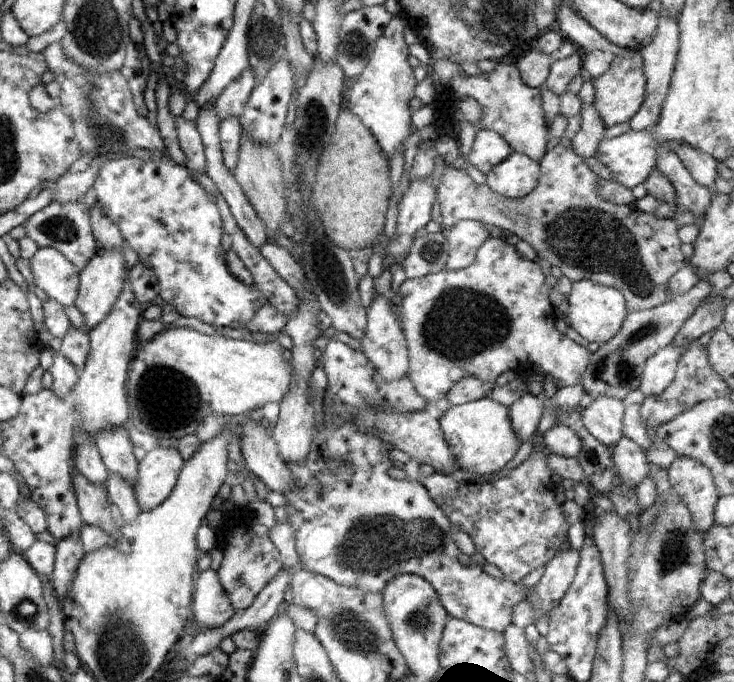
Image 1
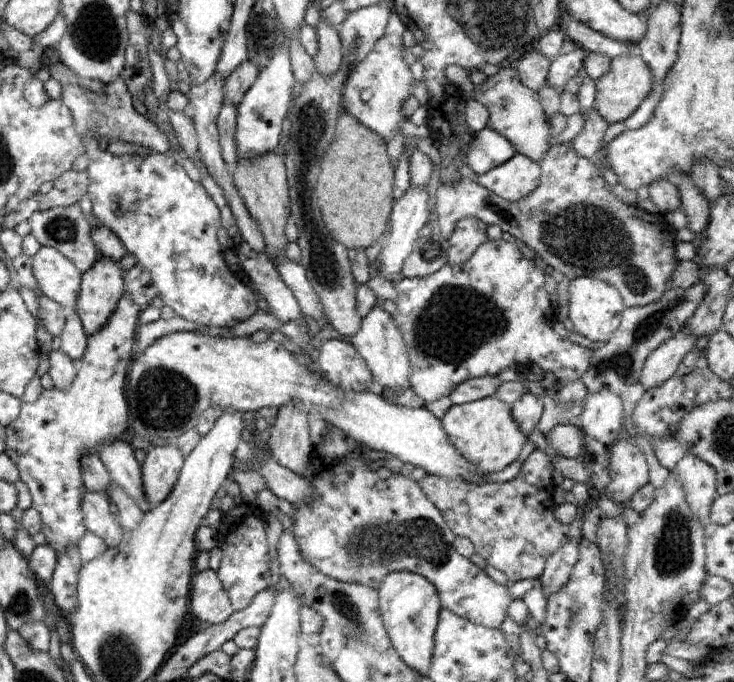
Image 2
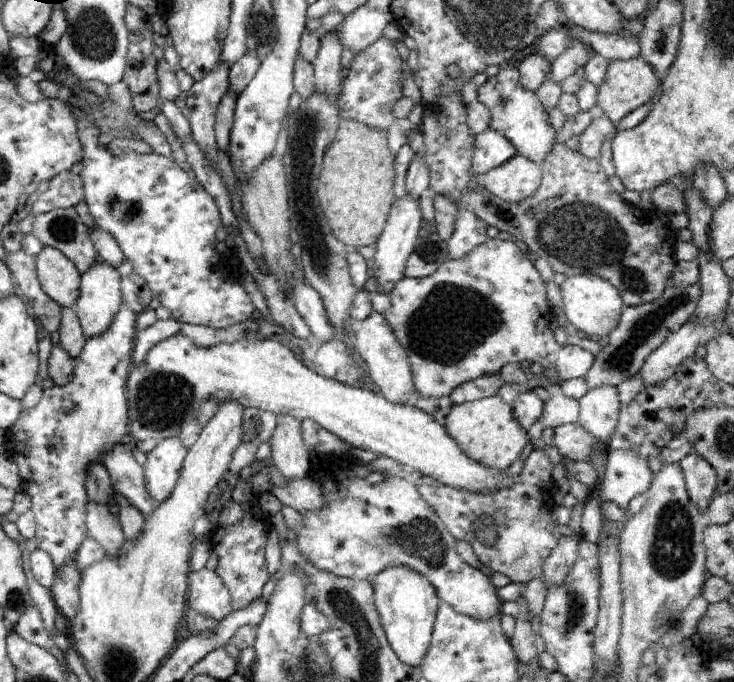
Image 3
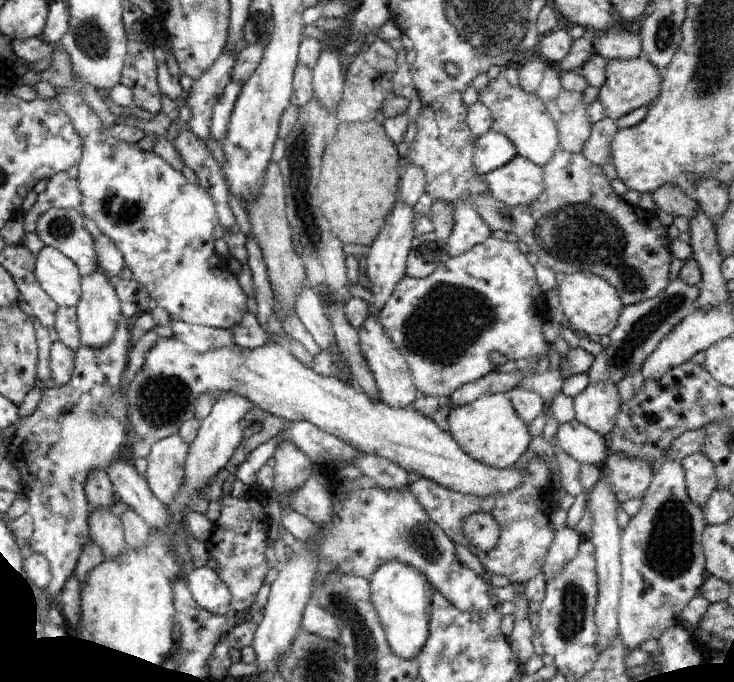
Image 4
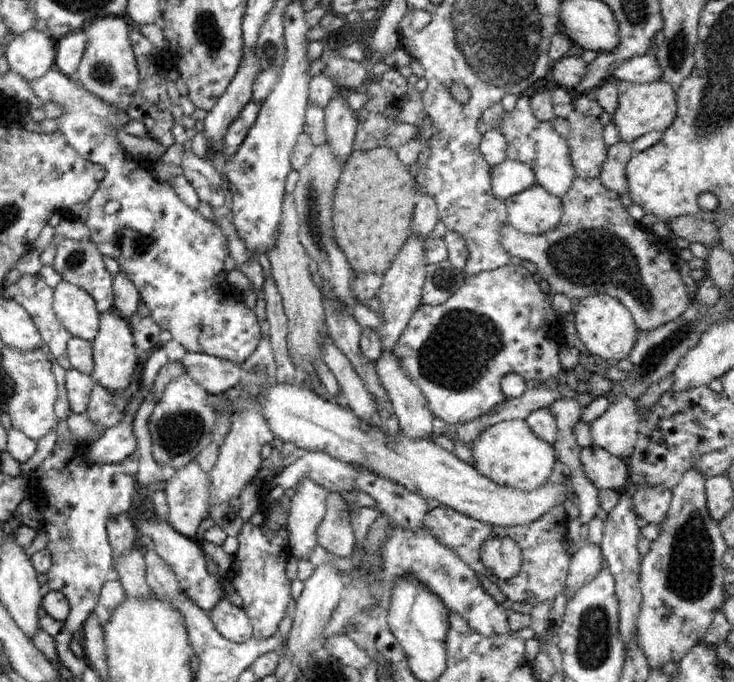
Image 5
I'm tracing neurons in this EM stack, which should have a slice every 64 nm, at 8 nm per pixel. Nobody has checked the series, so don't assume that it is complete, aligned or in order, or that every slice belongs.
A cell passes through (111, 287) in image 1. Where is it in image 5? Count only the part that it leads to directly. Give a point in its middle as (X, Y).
(115, 359)

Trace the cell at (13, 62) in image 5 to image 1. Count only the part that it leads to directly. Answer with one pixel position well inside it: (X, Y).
(39, 8)

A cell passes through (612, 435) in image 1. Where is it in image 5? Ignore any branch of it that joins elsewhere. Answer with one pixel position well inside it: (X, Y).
(616, 432)

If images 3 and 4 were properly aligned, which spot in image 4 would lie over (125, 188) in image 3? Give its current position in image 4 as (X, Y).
(125, 188)

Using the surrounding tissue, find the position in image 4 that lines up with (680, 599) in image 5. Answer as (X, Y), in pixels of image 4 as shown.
(659, 576)

